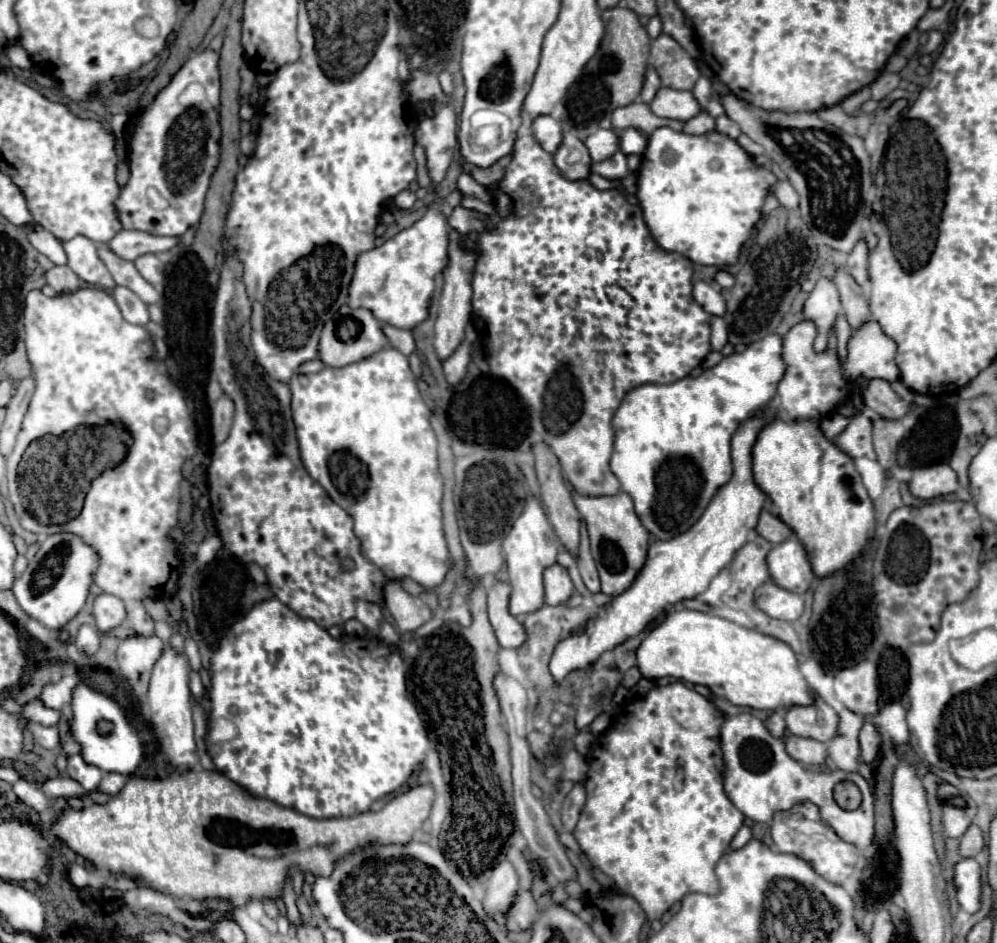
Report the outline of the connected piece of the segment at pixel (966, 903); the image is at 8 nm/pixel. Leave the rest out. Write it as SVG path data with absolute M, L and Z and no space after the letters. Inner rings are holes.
M963 858L955 866L955 888L961 910L973 914L981 900L981 870L973 858Z

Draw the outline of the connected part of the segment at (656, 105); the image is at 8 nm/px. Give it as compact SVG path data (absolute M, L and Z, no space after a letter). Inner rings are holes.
M659 88L653 102L649 104L651 110L661 118L673 118L687 122L695 114L699 114L699 104L687 90L673 90L673 88Z

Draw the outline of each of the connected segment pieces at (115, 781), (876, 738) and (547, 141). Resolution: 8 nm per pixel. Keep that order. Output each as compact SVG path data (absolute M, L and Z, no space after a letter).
M105 774L99 788L97 788L97 792L113 796L125 786L125 782L127 782L127 776L123 776L123 774Z
M863 724L859 732L859 762L871 764L877 756L881 744L881 734L873 724Z
M543 116L543 118L535 118L533 122L533 134L537 138L537 142L547 150L547 152L555 152L561 142L563 142L563 128L557 120L553 120L551 116Z

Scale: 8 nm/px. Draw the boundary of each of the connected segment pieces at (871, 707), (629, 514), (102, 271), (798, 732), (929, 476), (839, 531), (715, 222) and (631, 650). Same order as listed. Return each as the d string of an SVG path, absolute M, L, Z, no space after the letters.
M861 660L835 674L835 698L859 714L875 714L877 708L877 666Z
M573 490L573 500L589 530L593 560L601 576L601 592L607 596L621 594L635 580L649 548L649 532L639 522L631 496L627 492L619 492L615 496L585 496Z
M75 236L63 244L67 252L67 266L85 282L113 288L115 282L99 258L97 242L85 236Z
M821 698L813 706L795 706L785 712L787 730L799 738L813 738L819 742L829 742L837 730L837 712L825 704Z
M935 464L929 468L915 468L913 478L909 482L911 494L921 500L945 496L945 494L955 492L957 488L959 488L957 474L947 464Z
M781 418L769 420L757 436L753 446L753 478L755 484L763 490L763 494L771 502L771 512L787 522L797 538L803 542L811 566L817 578L833 574L841 570L863 550L863 542L873 538L875 534L875 518L873 518L873 502L861 482L861 476L853 464L853 460L839 450L831 440L825 438L817 420L803 420L803 422L785 422Z
M657 128L649 136L637 172L637 198L653 240L661 250L683 254L703 266L727 266L739 260L739 250L761 220L765 198L775 186L773 170L757 166L737 140L717 130L691 136Z
M631 638L627 642L623 642L621 646L617 646L613 652L611 652L611 662L621 670L621 672L627 672L629 668L637 666L637 648L641 644L641 638Z

